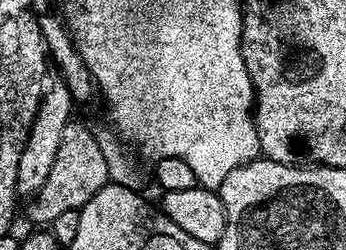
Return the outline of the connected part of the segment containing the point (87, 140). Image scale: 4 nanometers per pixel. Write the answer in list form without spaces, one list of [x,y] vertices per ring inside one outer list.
[[[79,119],[68,122],[62,135],[62,143],[58,147],[58,155],[54,159],[54,167],[50,167],[50,175],[46,175],[46,183],[36,192],[35,197],[27,202],[28,217],[33,226],[51,226],[58,215],[65,211],[83,209],[103,185],[109,184],[108,160],[104,157],[105,146],[96,142],[96,137]]]

